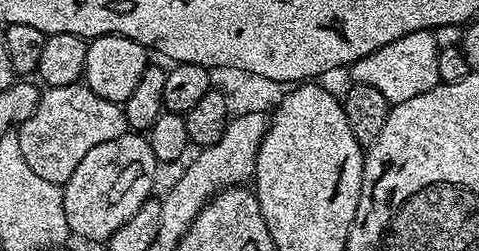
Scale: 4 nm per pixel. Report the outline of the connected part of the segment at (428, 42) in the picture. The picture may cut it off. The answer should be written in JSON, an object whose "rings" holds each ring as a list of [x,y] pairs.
{"rings":[[[432,31],[403,34],[403,38],[395,38],[395,42],[387,42],[387,46],[367,54],[367,58],[359,58],[351,66],[352,83],[375,86],[375,90],[379,90],[379,94],[383,94],[383,98],[387,98],[390,105],[407,102],[407,98],[415,98],[415,94],[423,94],[431,90],[439,83],[439,58],[437,57],[439,43],[437,44],[433,36],[436,35]]]}

